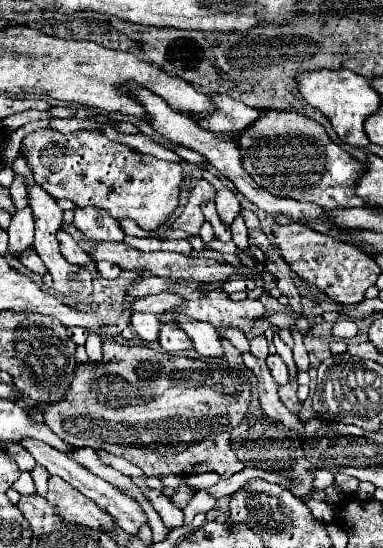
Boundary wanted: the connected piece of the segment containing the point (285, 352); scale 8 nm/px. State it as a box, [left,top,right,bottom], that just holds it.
[273,331,297,384]

